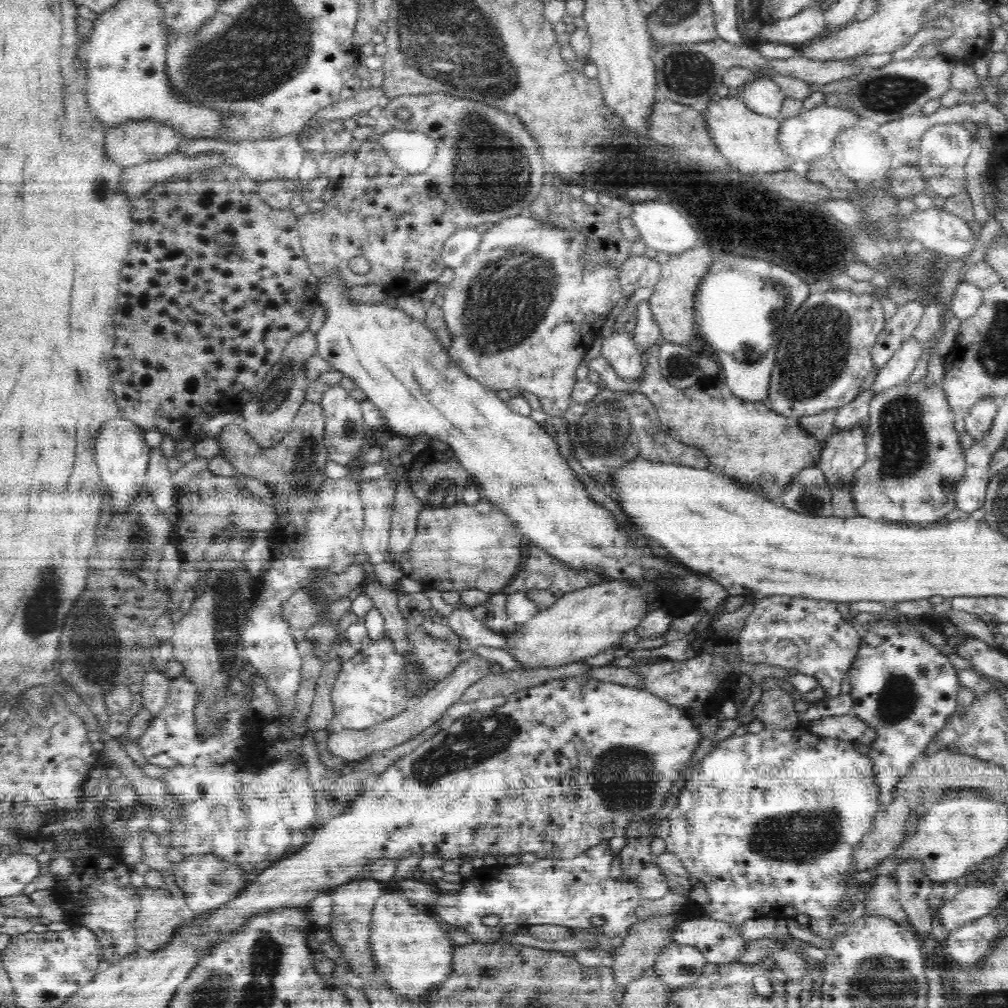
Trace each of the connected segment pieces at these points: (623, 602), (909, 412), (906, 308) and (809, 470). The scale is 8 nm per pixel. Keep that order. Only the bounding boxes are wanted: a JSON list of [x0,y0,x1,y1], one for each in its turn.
[[507,581,650,670],[848,380,966,528],[872,300,925,371],[782,465,833,516]]

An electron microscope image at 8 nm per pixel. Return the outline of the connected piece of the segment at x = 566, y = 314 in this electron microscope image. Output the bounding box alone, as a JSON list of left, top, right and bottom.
[438,215,624,417]

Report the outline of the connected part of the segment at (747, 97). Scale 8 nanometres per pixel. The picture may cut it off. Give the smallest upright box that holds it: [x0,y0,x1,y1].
[738,76,786,119]

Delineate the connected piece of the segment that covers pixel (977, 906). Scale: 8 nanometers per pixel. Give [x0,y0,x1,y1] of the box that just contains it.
[938,882,1004,932]

